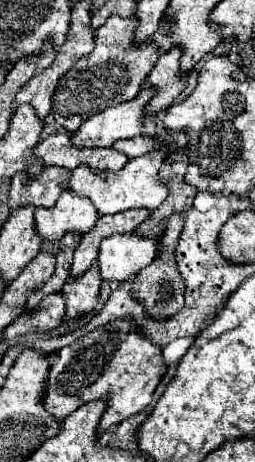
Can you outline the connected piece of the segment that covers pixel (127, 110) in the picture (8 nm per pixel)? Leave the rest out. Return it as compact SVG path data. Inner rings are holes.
M142 90L134 100L116 104L108 110L102 110L100 114L94 114L76 132L72 132L72 144L86 148L108 148L116 140L142 134L142 108L150 98L152 90Z

